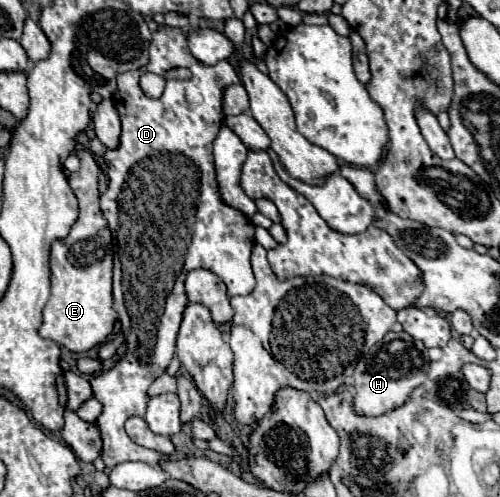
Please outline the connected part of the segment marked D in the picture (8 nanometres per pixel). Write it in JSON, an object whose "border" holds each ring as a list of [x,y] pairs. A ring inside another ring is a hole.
{"border":[[[159,26],[157,32],[153,32],[153,40],[151,40],[151,46],[149,46],[149,64],[139,68],[139,70],[129,70],[129,72],[123,72],[119,74],[117,78],[117,90],[113,94],[113,102],[115,102],[115,108],[119,110],[119,116],[121,116],[121,138],[119,138],[119,146],[115,150],[107,150],[103,154],[105,158],[105,164],[107,164],[107,176],[109,176],[109,186],[105,190],[105,194],[101,196],[101,210],[103,210],[103,216],[107,218],[109,222],[109,230],[115,238],[115,244],[117,244],[117,252],[115,252],[115,268],[113,268],[113,298],[115,298],[115,310],[119,314],[119,320],[121,320],[121,326],[123,326],[123,332],[127,336],[127,354],[109,370],[109,372],[99,372],[91,378],[91,386],[93,386],[93,392],[95,392],[95,398],[103,404],[103,412],[101,416],[97,418],[97,426],[101,430],[101,438],[103,438],[103,460],[107,464],[107,468],[113,468],[115,464],[121,464],[121,462],[127,462],[127,460],[141,460],[145,464],[151,464],[151,466],[157,466],[157,462],[165,456],[159,456],[157,452],[153,450],[147,450],[135,442],[131,442],[131,438],[127,436],[123,424],[127,418],[131,416],[143,416],[145,414],[145,406],[147,406],[147,388],[151,386],[151,382],[155,378],[159,378],[165,368],[169,366],[173,354],[175,354],[175,342],[177,342],[177,334],[179,334],[179,322],[183,320],[183,310],[187,308],[187,294],[185,294],[185,288],[183,288],[183,282],[185,282],[185,276],[189,270],[195,270],[195,268],[207,268],[211,272],[215,272],[225,284],[227,284],[227,294],[229,296],[239,296],[239,294],[249,294],[253,288],[255,288],[255,276],[253,276],[253,270],[251,270],[251,250],[255,243],[255,226],[241,210],[225,204],[221,200],[221,194],[219,194],[219,186],[217,186],[217,180],[215,180],[215,164],[213,164],[213,142],[215,142],[215,134],[219,132],[221,128],[221,122],[225,120],[225,114],[223,114],[223,94],[225,94],[225,88],[231,86],[231,84],[237,84],[239,82],[239,74],[235,70],[235,64],[231,60],[223,60],[223,62],[217,62],[215,66],[203,66],[201,62],[195,62],[195,58],[191,58],[191,54],[187,54],[187,34],[185,30],[181,28],[171,28],[171,26]],[[175,66],[185,66],[193,72],[193,76],[189,80],[171,80],[167,78],[167,84],[165,84],[165,92],[159,100],[151,100],[147,98],[141,88],[139,88],[139,76],[143,72],[153,72],[153,74],[165,74],[169,68],[175,68]]]}

